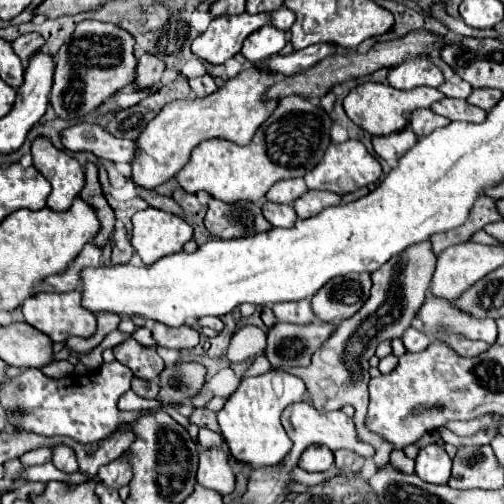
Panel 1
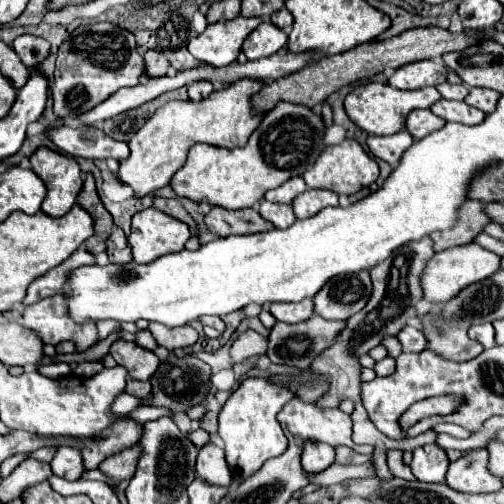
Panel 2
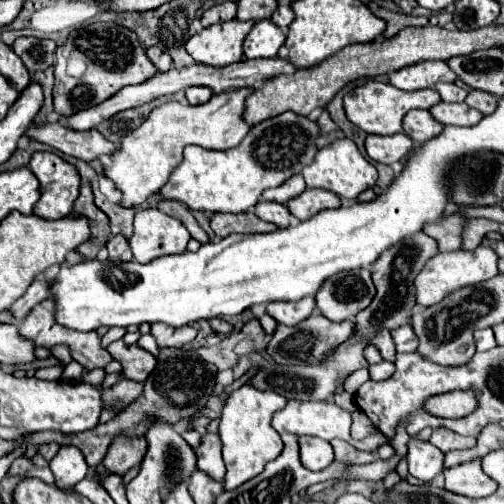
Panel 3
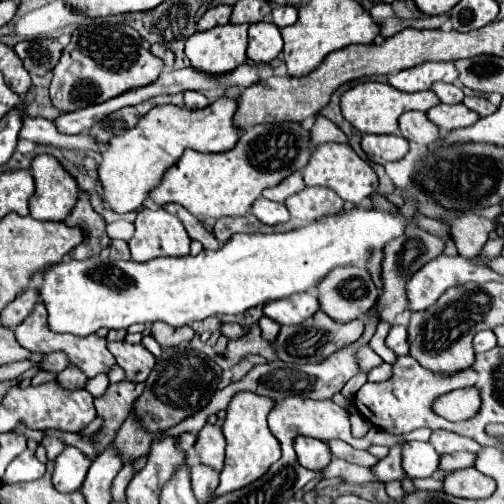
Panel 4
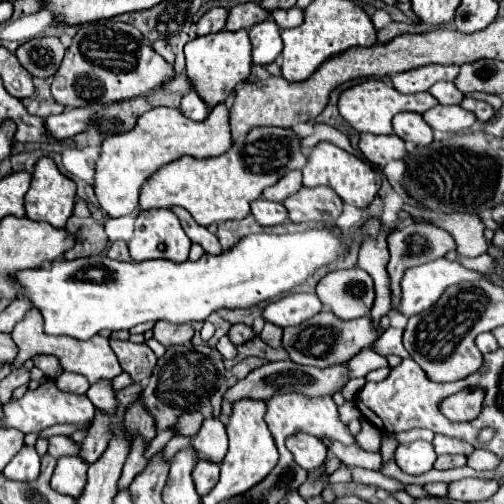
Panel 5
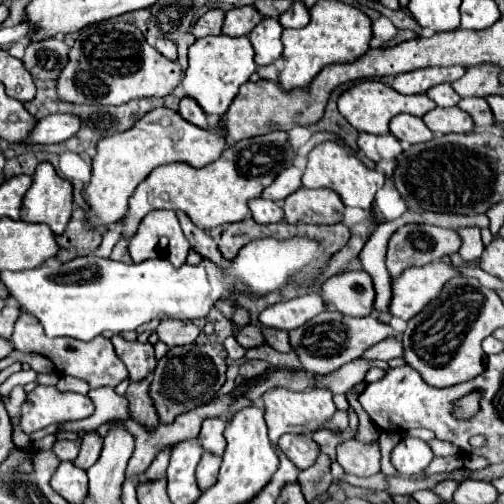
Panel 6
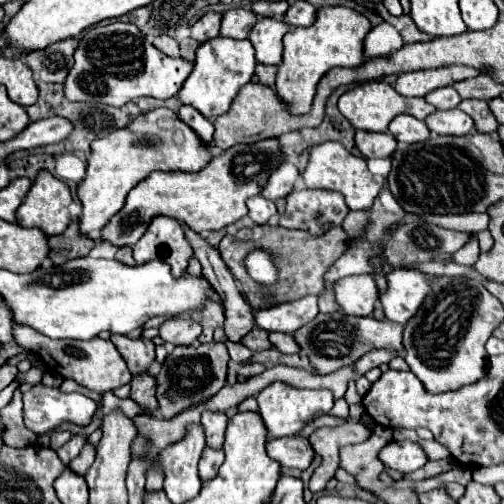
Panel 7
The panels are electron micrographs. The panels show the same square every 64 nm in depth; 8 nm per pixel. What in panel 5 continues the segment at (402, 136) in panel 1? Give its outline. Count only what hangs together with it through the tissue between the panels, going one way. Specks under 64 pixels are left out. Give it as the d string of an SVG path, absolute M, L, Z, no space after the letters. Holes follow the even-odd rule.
M362 134L358 146L364 152L364 156L376 166L384 166L392 160L402 160L408 156L404 140L396 134L390 134L390 136Z

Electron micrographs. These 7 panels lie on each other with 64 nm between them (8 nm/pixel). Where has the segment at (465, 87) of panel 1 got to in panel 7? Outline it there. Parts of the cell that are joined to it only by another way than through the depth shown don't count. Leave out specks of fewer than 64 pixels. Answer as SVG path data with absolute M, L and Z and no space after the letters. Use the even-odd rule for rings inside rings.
M442 86L442 88L436 88L436 92L430 92L424 96L430 104L434 104L438 110L450 110L450 108L456 108L460 104L460 96L458 92L452 88L452 86Z

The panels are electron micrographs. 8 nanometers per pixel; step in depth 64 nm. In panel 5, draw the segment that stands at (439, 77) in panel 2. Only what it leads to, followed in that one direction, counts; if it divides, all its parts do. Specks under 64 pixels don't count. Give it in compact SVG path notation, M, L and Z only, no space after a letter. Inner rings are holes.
M428 64L428 66L420 66L408 72L400 72L400 74L392 74L392 86L402 92L402 94L414 94L414 92L424 92L430 90L430 86L434 82L440 80L450 80L454 82L456 76L460 72L460 66L442 66L442 64Z

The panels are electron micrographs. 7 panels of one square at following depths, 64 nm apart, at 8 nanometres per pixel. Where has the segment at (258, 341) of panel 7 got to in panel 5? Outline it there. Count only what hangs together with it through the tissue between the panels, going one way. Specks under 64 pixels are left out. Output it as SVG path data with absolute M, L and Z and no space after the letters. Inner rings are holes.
M234 324L230 330L228 330L228 338L232 344L242 344L250 338L254 338L254 330L246 324Z

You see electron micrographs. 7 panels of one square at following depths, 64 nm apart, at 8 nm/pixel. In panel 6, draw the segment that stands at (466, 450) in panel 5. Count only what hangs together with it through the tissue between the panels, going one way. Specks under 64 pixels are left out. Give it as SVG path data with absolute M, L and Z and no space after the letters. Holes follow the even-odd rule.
M430 440L430 448L434 452L434 456L452 456L452 454L460 454L460 450L452 444L452 442L444 442L444 440Z

